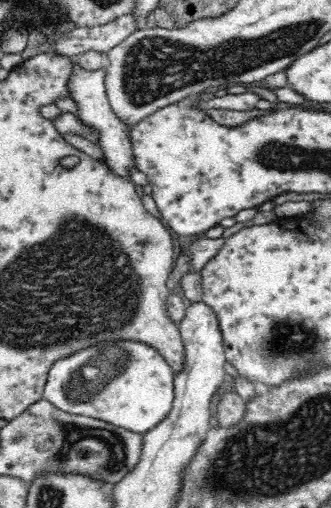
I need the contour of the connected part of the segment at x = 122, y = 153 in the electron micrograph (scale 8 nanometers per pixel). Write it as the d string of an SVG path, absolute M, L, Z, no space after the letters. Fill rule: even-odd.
M74 62L73 73L69 78L69 92L78 104L78 111L75 113L84 124L97 128L100 138L98 143L104 150L103 163L118 176L128 175L128 168L135 164L132 152L131 133L126 131L126 125L120 121L118 115L112 111L108 97L106 97L106 85L104 85L104 76L106 76L106 69L104 67L98 70L88 71L82 69L78 63Z

